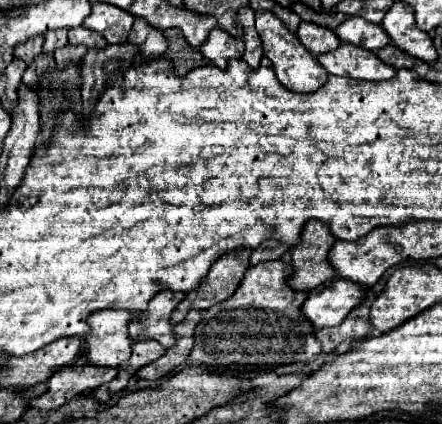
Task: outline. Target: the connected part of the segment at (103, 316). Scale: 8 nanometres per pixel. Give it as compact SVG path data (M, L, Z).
M126 310L94 312L88 318L88 324L92 328L92 334L86 338L88 360L96 366L120 366L122 362L126 362L132 352L128 324L138 316L138 312Z

